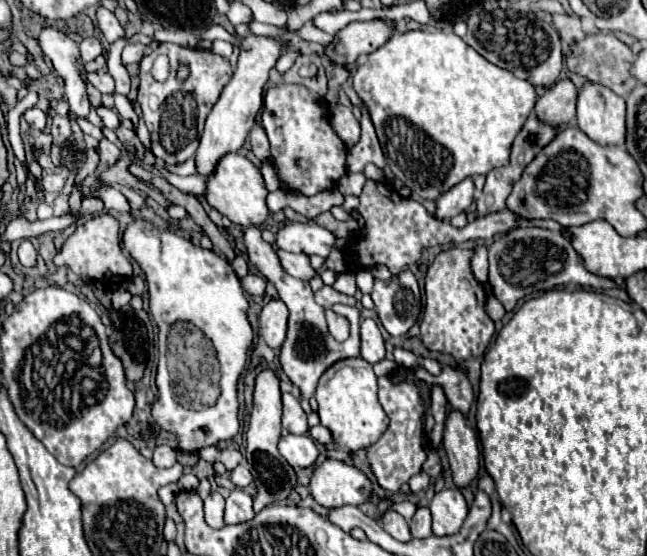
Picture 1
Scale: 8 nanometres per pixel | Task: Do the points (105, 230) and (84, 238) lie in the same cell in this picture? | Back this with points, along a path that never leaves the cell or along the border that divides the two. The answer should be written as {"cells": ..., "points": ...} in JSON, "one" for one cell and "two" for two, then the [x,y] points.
{"cells":"one","points":[[95,231]]}

